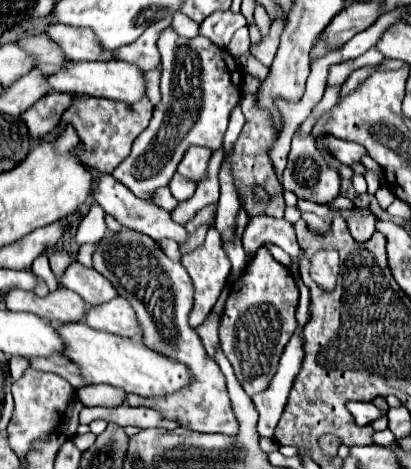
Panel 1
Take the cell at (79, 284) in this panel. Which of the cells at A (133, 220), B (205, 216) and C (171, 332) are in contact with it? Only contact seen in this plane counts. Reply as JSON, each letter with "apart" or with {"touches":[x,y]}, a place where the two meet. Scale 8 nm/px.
{"A":"apart","B":"apart","C":{"touches":[106,278]}}

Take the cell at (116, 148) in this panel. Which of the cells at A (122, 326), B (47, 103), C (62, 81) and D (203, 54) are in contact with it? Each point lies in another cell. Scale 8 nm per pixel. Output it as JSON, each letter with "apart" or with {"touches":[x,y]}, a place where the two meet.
{"A":"apart","B":{"touches":[67,108]},"C":{"touches":[111,99]},"D":{"touches":[135,139]}}

